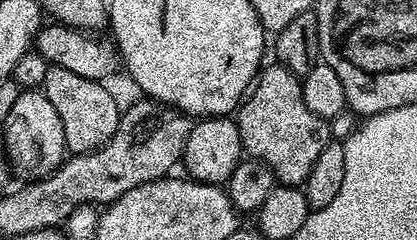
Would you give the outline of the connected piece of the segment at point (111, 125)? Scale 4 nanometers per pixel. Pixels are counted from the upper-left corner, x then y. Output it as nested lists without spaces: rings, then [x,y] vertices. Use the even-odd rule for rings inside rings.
[[[48,66],[41,91],[60,114],[66,150],[71,155],[84,155],[104,147],[117,133],[121,106],[103,87],[106,86],[98,79],[77,77],[69,69]]]

